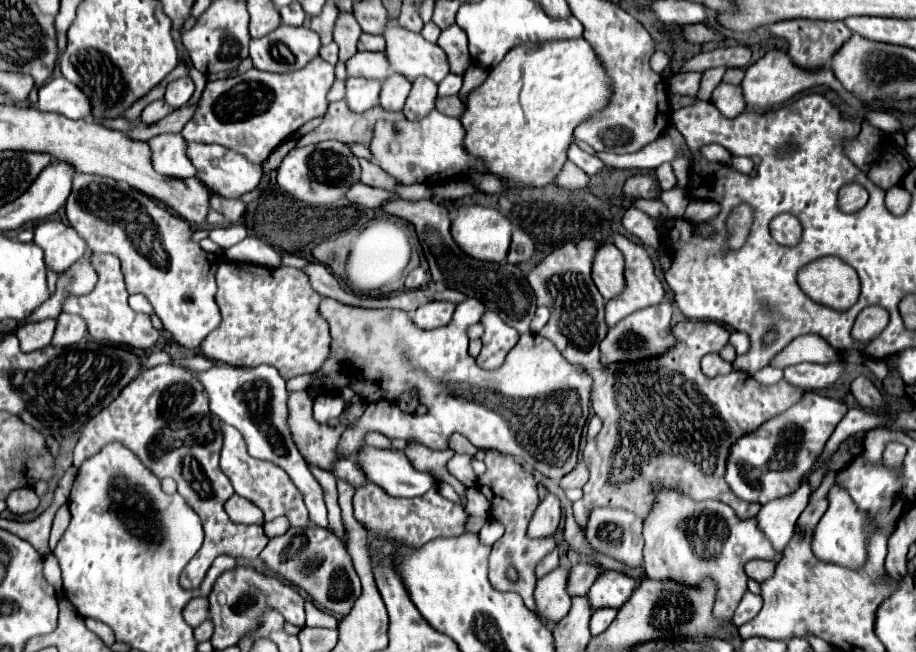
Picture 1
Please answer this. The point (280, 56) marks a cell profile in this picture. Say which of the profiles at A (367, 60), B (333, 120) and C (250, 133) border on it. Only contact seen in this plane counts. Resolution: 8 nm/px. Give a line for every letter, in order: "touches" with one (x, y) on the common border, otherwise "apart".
A: apart
B: apart
C: touches (285, 72)

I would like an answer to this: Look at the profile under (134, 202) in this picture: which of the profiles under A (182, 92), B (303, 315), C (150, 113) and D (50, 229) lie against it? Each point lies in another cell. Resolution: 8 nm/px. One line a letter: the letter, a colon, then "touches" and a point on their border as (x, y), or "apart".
A: apart
B: touches (216, 303)
C: apart
D: touches (78, 233)

